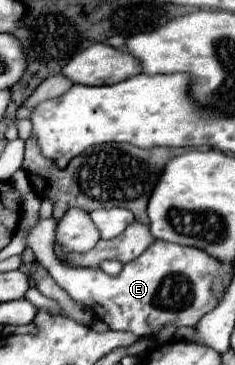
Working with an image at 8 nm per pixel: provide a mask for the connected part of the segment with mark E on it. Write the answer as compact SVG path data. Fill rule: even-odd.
M55 218L41 220L29 232L27 246L69 296L93 310L111 330L127 330L141 338L155 336L165 326L195 326L201 316L217 306L213 304L211 292L213 276L217 276L217 262L199 248L155 240L139 258L127 262L117 276L109 276L101 268L77 268L57 260L53 252L55 226Z

